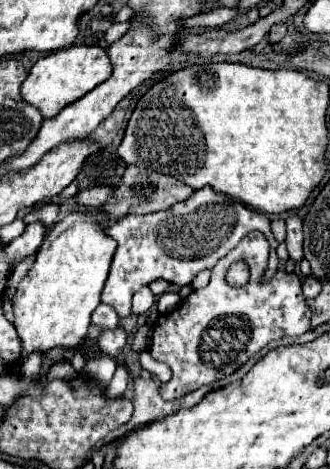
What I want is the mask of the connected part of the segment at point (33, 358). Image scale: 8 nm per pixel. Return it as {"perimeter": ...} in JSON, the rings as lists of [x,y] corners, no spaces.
{"perimeter":[[[39,352],[31,353],[27,359],[24,361],[25,364],[21,366],[21,372],[23,376],[26,377],[36,377],[40,376],[40,370],[42,366],[42,354]]]}

